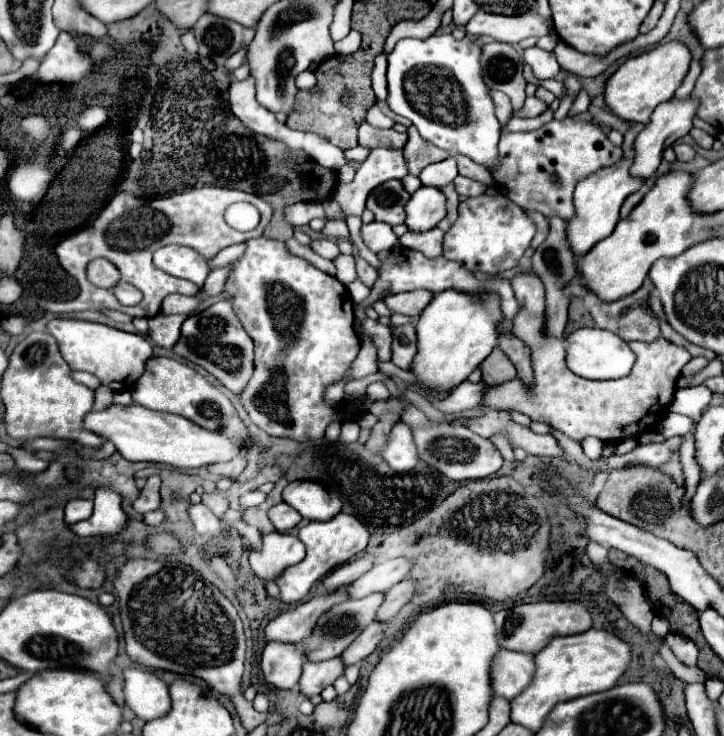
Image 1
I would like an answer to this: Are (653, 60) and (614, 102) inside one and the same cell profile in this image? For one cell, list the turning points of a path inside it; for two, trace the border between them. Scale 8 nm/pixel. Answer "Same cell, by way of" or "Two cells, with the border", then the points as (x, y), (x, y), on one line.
Same cell, by way of (642, 87), (613, 99)

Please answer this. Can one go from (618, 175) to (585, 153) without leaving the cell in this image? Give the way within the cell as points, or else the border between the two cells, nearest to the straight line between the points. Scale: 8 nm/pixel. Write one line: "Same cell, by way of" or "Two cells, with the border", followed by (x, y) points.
Two cells, with the border (566, 220), (570, 220), (575, 215), (573, 194), (576, 185), (582, 179), (594, 175), (594, 173), (606, 169), (606, 167), (617, 165), (624, 155)

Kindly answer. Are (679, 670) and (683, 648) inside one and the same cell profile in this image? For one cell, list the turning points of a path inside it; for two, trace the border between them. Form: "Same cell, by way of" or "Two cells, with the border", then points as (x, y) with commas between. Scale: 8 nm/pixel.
Two cells, with the border (664, 638), (667, 645), (670, 647), (670, 649), (677, 657), (677, 659), (680, 662), (682, 662), (682, 664), (690, 667), (697, 666)

